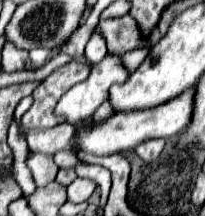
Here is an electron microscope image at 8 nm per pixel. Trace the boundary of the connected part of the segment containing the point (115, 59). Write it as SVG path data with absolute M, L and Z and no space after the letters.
M106 55L98 65L92 65L90 77L78 85L74 85L68 93L64 93L64 97L58 101L56 105L56 115L64 119L64 123L70 125L78 125L82 121L88 121L92 117L92 113L108 99L108 89L116 83L124 83L128 79L128 71L124 69L122 61L118 55Z

